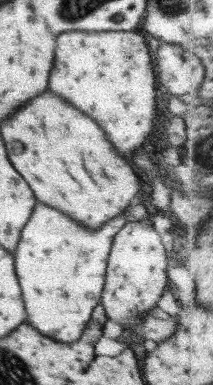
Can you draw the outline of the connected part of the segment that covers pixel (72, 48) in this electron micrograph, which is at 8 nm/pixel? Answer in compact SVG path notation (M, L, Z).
M66 31L56 37L54 67L48 79L48 91L70 103L74 109L90 117L108 137L118 155L132 155L147 146L159 125L161 98L157 91L153 56L143 36L137 31Z

